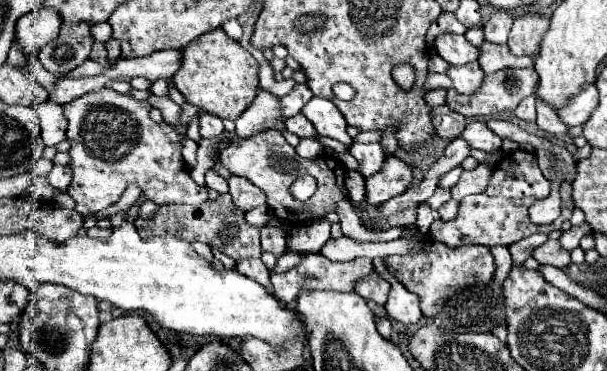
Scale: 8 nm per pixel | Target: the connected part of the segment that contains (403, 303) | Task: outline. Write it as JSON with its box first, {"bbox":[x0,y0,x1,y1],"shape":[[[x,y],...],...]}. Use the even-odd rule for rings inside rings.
{"bbox":[373,257,422,325],"shape":[[[377,257],[373,259],[373,265],[377,273],[391,285],[388,301],[384,305],[388,317],[394,319],[394,321],[400,321],[404,325],[418,323],[422,319],[418,297],[414,293],[410,293],[404,285],[398,285],[396,278],[386,269],[383,258]]]}

